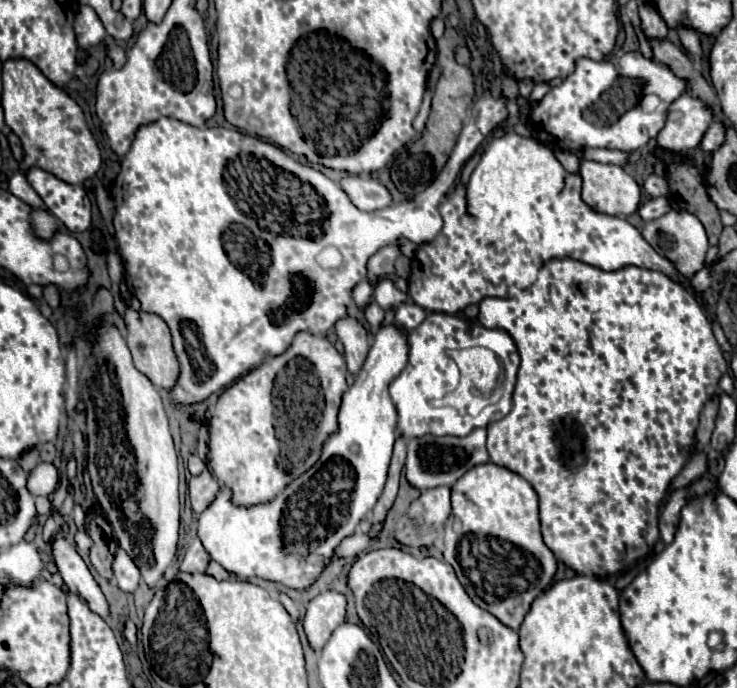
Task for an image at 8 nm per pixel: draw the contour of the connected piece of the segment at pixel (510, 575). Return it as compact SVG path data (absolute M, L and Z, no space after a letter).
M486 462L470 468L452 486L450 500L452 514L444 526L444 560L456 570L460 584L478 606L492 612L508 628L518 630L532 600L550 586L556 574L556 558L542 542L534 488L516 472Z

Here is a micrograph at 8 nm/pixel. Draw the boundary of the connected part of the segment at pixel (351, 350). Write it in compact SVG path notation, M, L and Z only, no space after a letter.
M342 318L336 324L336 334L344 344L344 358L348 364L348 372L356 376L366 360L368 352L368 334L354 318Z

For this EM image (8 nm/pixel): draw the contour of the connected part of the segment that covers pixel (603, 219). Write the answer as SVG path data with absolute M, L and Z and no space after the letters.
M570 174L566 178L564 190L556 198L554 222L548 228L548 242L542 248L544 254L540 258L540 264L552 258L574 258L574 260L582 260L586 264L598 266L602 270L618 270L618 268L634 264L640 268L664 272L674 282L682 284L684 276L676 270L676 266L668 258L660 256L632 224L628 224L624 218L594 212L590 206L582 202L580 188L582 188L582 178L578 174Z

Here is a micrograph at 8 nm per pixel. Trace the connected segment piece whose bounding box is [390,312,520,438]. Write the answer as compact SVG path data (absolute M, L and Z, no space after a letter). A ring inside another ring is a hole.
M428 314L426 320L414 328L408 336L410 342L410 354L408 354L408 364L406 368L400 372L400 376L396 376L390 384L390 396L392 402L398 410L398 432L404 438L410 436L424 436L424 434L434 434L434 436L466 436L470 434L474 428L486 426L494 420L500 420L502 416L506 416L512 408L512 390L514 390L514 382L516 382L516 372L518 372L518 364L520 364L520 356L516 350L516 344L512 340L512 336L506 330L500 328L482 328L478 322L470 322L458 316L450 316L450 314ZM470 346L484 346L484 348L492 348L494 354L498 354L498 358L504 362L504 370L506 370L506 382L504 382L504 396L500 402L486 406L478 416L460 416L454 408L432 408L428 404L430 398L442 398L444 394L452 392L458 386L458 366L444 354L446 348L470 348Z

